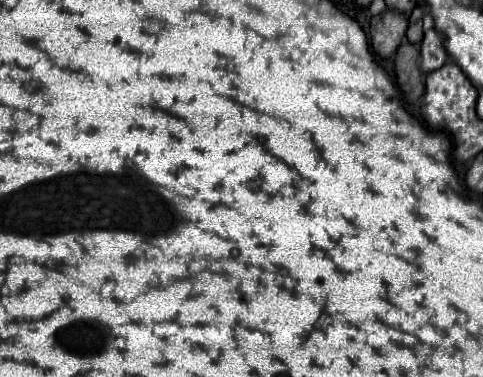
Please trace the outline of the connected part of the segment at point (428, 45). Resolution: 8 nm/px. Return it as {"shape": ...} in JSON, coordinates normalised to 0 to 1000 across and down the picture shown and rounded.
{"shape":[[[886,80],[870,117],[870,186],[874,196],[899,191],[923,164],[923,133],[915,122],[915,95],[903,80]]]}

